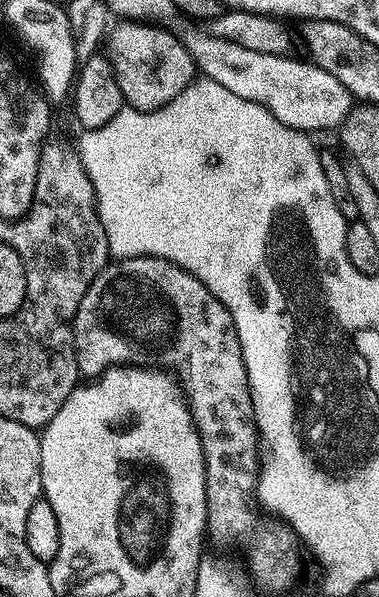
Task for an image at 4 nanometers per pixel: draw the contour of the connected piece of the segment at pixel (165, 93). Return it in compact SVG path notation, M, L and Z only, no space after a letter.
M136 21L120 24L113 24L107 34L106 55L112 60L118 87L124 92L125 106L147 111L169 105L197 76L198 70L189 58L188 49L179 36L164 37L163 31L156 27L140 29L141 24Z

